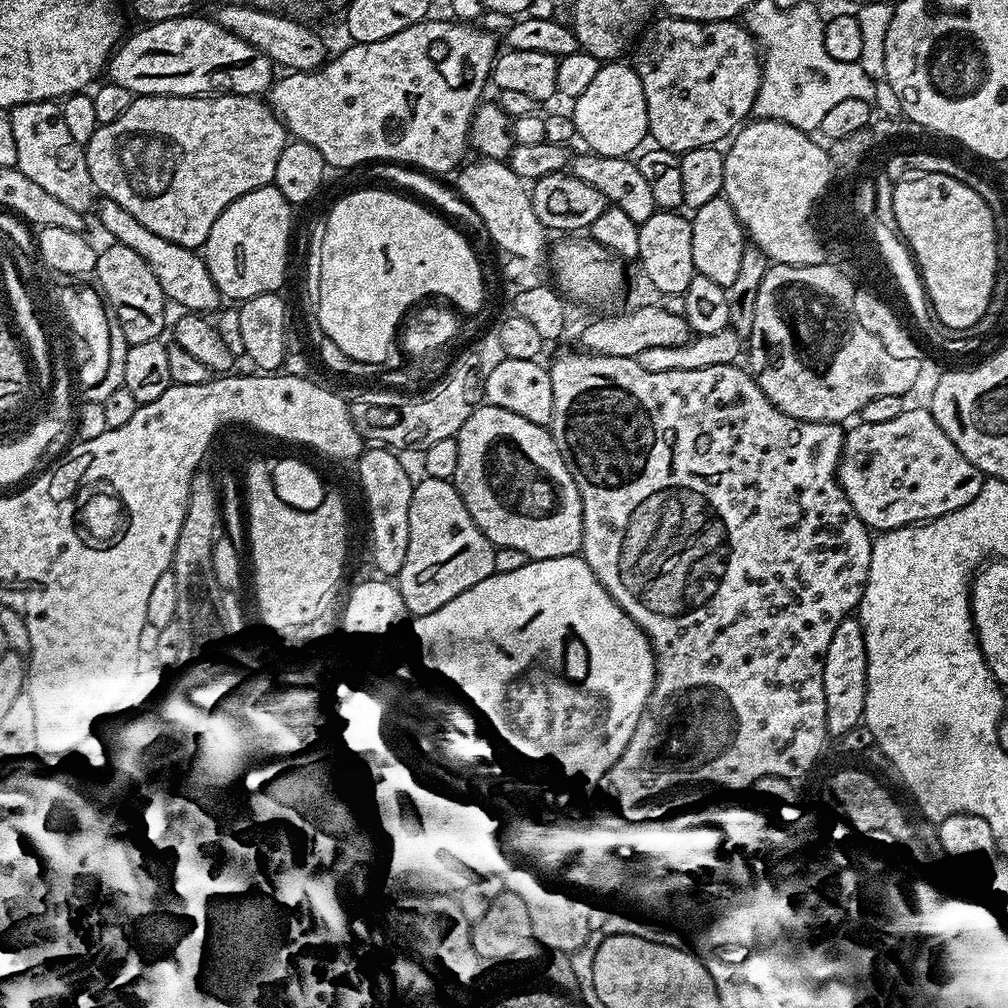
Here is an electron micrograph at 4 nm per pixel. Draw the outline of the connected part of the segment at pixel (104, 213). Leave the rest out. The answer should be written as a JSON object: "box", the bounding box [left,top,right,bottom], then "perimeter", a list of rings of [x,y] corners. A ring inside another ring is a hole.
{"box":[98,199,222,314],"perimeter":[[[101,199],[98,204],[98,212],[99,208],[101,226],[112,235],[111,239],[115,243],[130,246],[130,250],[134,250],[134,254],[140,255],[146,261],[150,266],[150,270],[154,270],[154,274],[158,278],[158,286],[162,286],[165,297],[171,303],[173,300],[174,303],[181,304],[184,307],[181,309],[192,314],[208,314],[211,313],[211,308],[216,310],[221,307],[222,297],[220,291],[216,288],[214,278],[208,269],[208,263],[204,261],[204,257],[199,251],[186,246],[178,246],[178,242],[170,242],[166,238],[158,238],[158,234],[154,234],[154,230],[146,230],[146,226],[142,226],[142,222],[138,222],[138,218],[134,218],[134,214],[130,214],[130,210],[118,206],[118,202]]]}

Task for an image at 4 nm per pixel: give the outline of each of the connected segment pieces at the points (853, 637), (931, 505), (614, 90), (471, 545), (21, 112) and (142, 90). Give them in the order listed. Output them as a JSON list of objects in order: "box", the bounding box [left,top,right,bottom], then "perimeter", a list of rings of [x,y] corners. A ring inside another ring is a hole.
[{"box":[822,618,866,738],"perimeter":[[[845,618],[834,630],[834,638],[830,638],[830,650],[826,650],[824,669],[822,670],[822,686],[826,690],[826,718],[828,719],[829,737],[839,738],[846,730],[856,728],[864,719],[866,706],[866,642],[859,619]]]},{"box":[839,407,985,530],"perimeter":[[[905,407],[898,418],[890,418],[890,422],[857,423],[857,428],[848,428],[844,437],[844,453],[840,455],[839,478],[842,490],[848,501],[854,506],[854,514],[870,530],[887,530],[901,528],[907,524],[918,524],[933,520],[942,514],[950,514],[950,510],[958,510],[966,506],[982,490],[985,475],[979,472],[946,438],[946,430],[934,422],[931,411],[927,407]]]},{"box":[570,63,648,157],"perimeter":[[[601,63],[597,76],[580,96],[575,97],[573,104],[576,105],[570,109],[577,137],[581,141],[584,139],[592,147],[589,149],[598,156],[631,157],[648,136],[646,94],[635,67],[631,63],[624,63]]]},{"box":[398,476,496,617],"perimeter":[[[424,476],[415,481],[410,498],[410,538],[406,562],[398,574],[398,587],[404,607],[413,617],[425,616],[450,598],[458,598],[470,586],[482,582],[496,571],[496,548],[470,516],[451,480]]]},{"box":[10,100,94,214],"perimeter":[[[39,100],[20,104],[10,112],[10,126],[14,126],[14,147],[18,150],[16,167],[30,182],[54,194],[73,210],[88,214],[94,208],[94,189],[90,170],[86,166],[85,145],[74,142],[66,127],[64,109],[57,101]]]},{"box":[106,14,274,96],"perimeter":[[[199,14],[144,24],[113,51],[106,76],[136,96],[260,96],[274,83],[274,63],[250,42],[222,30],[215,19]]]}]

